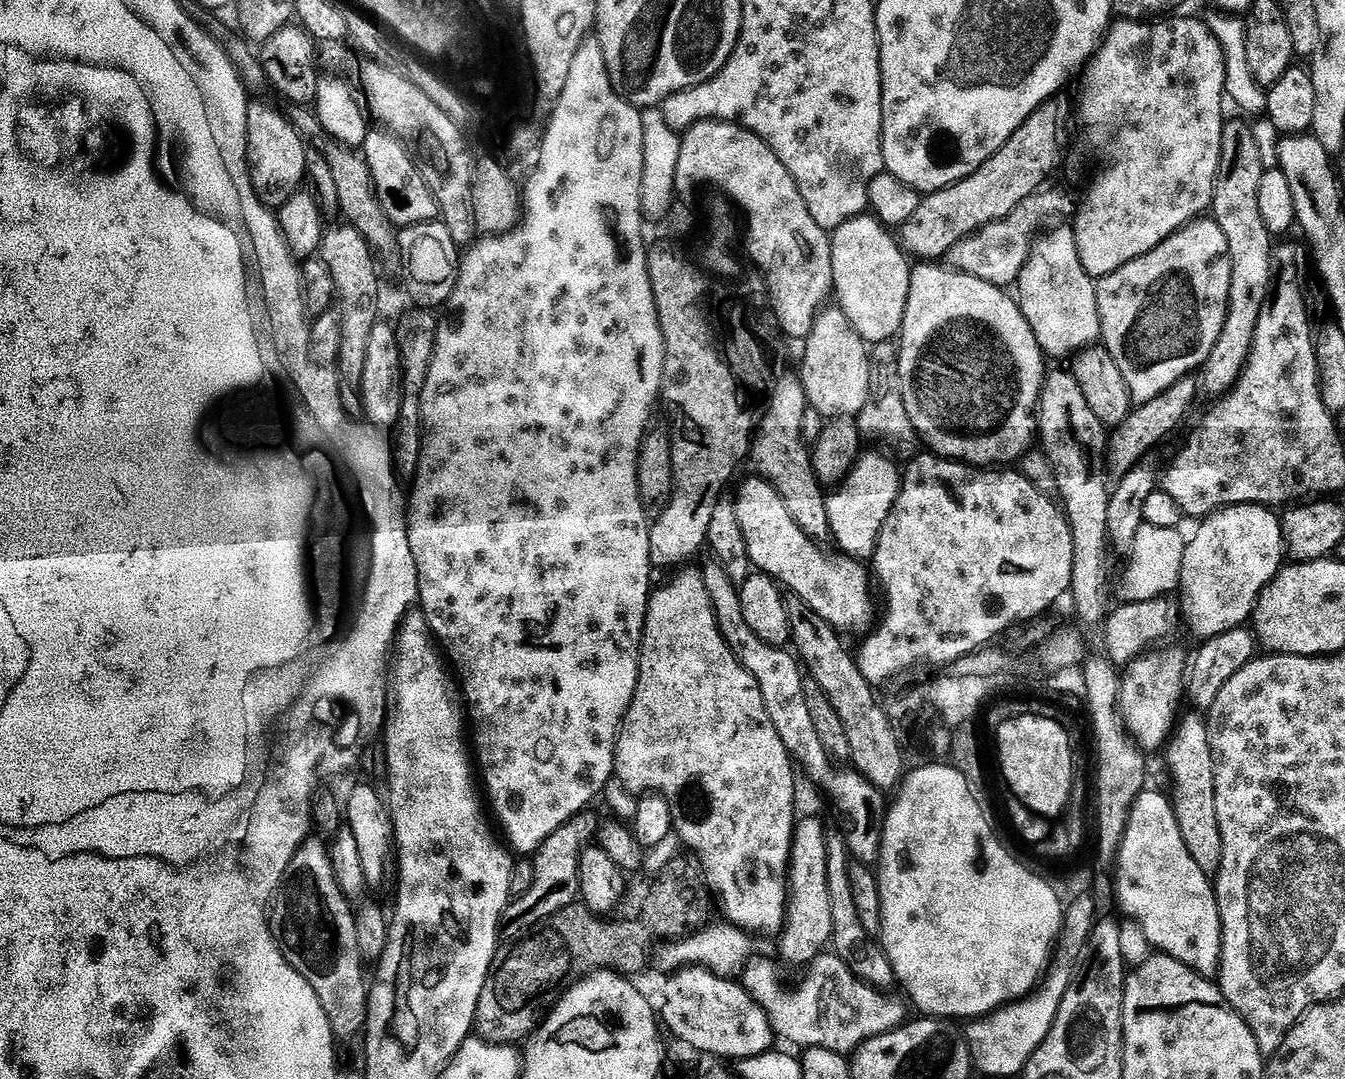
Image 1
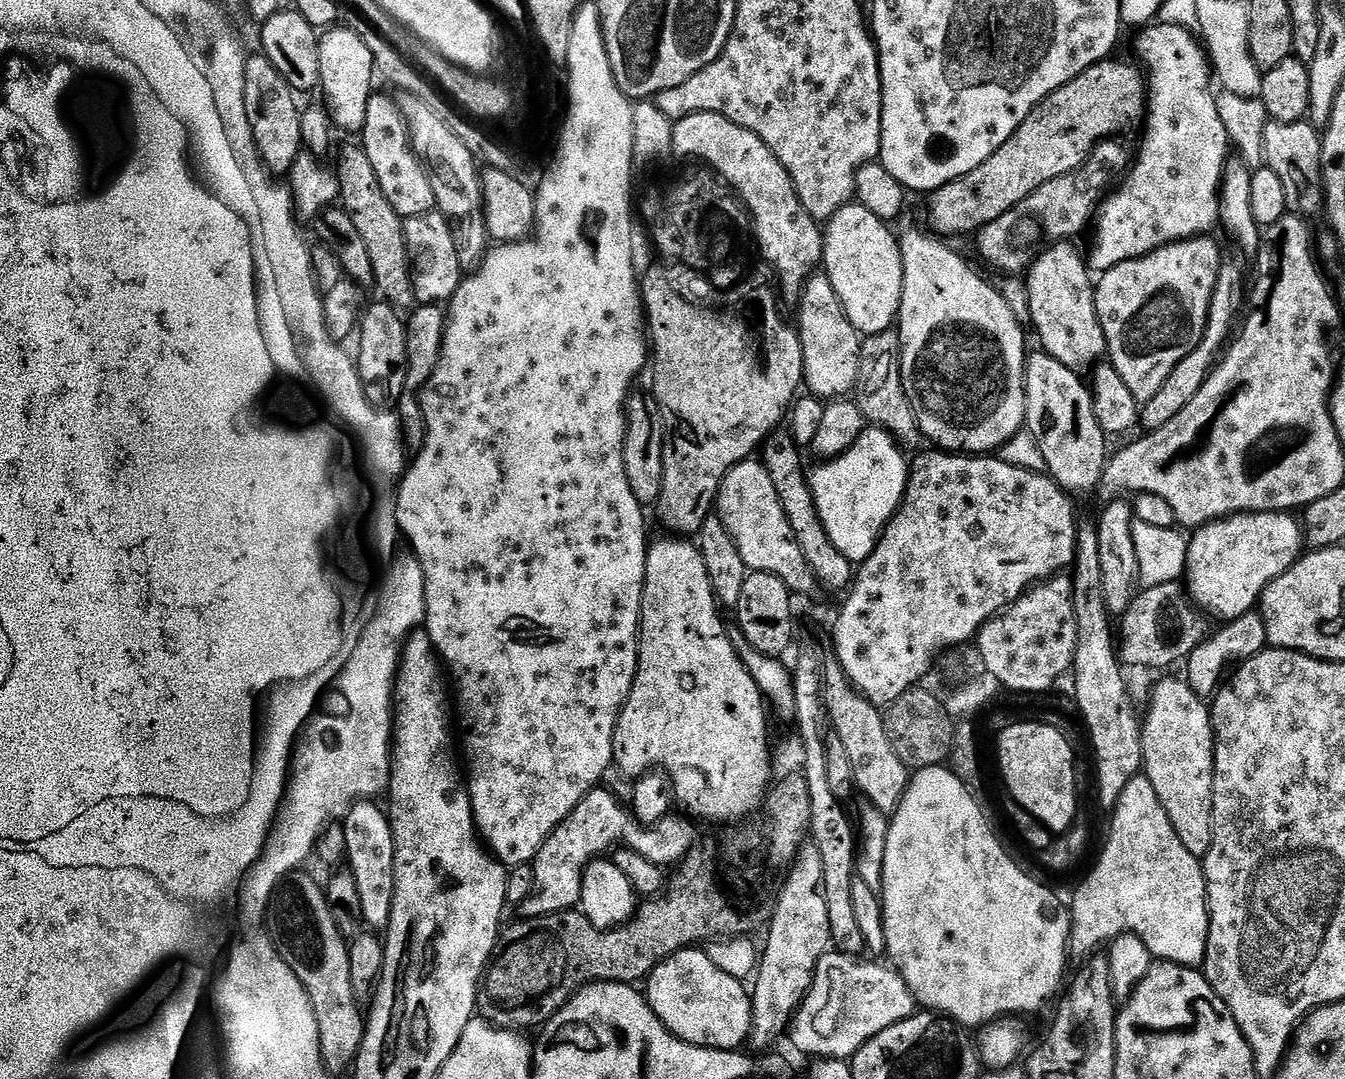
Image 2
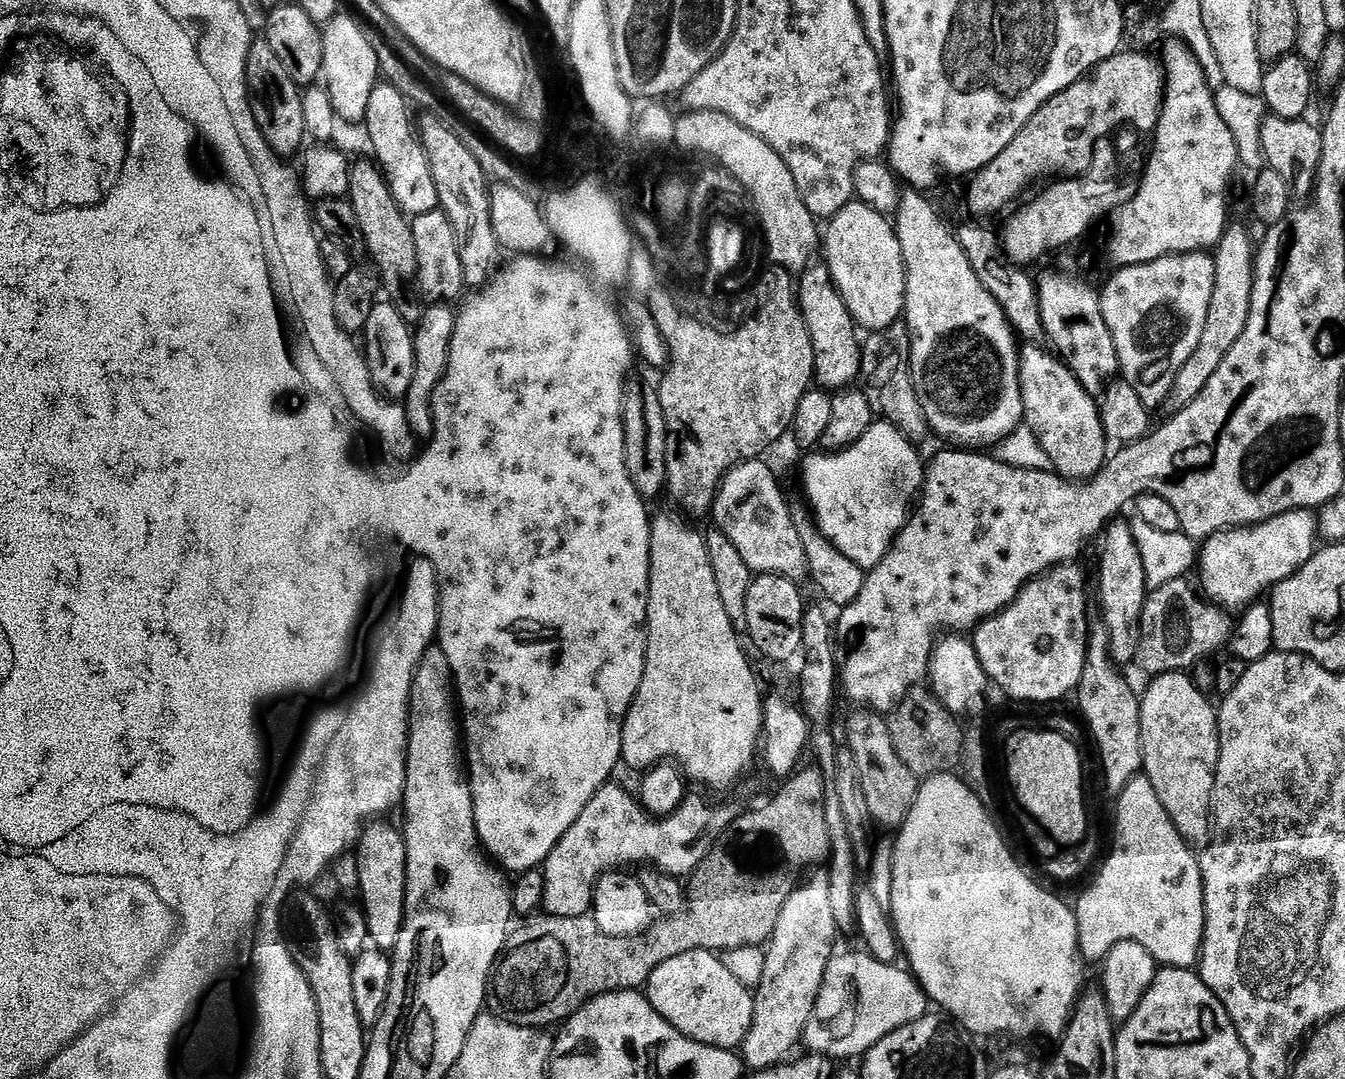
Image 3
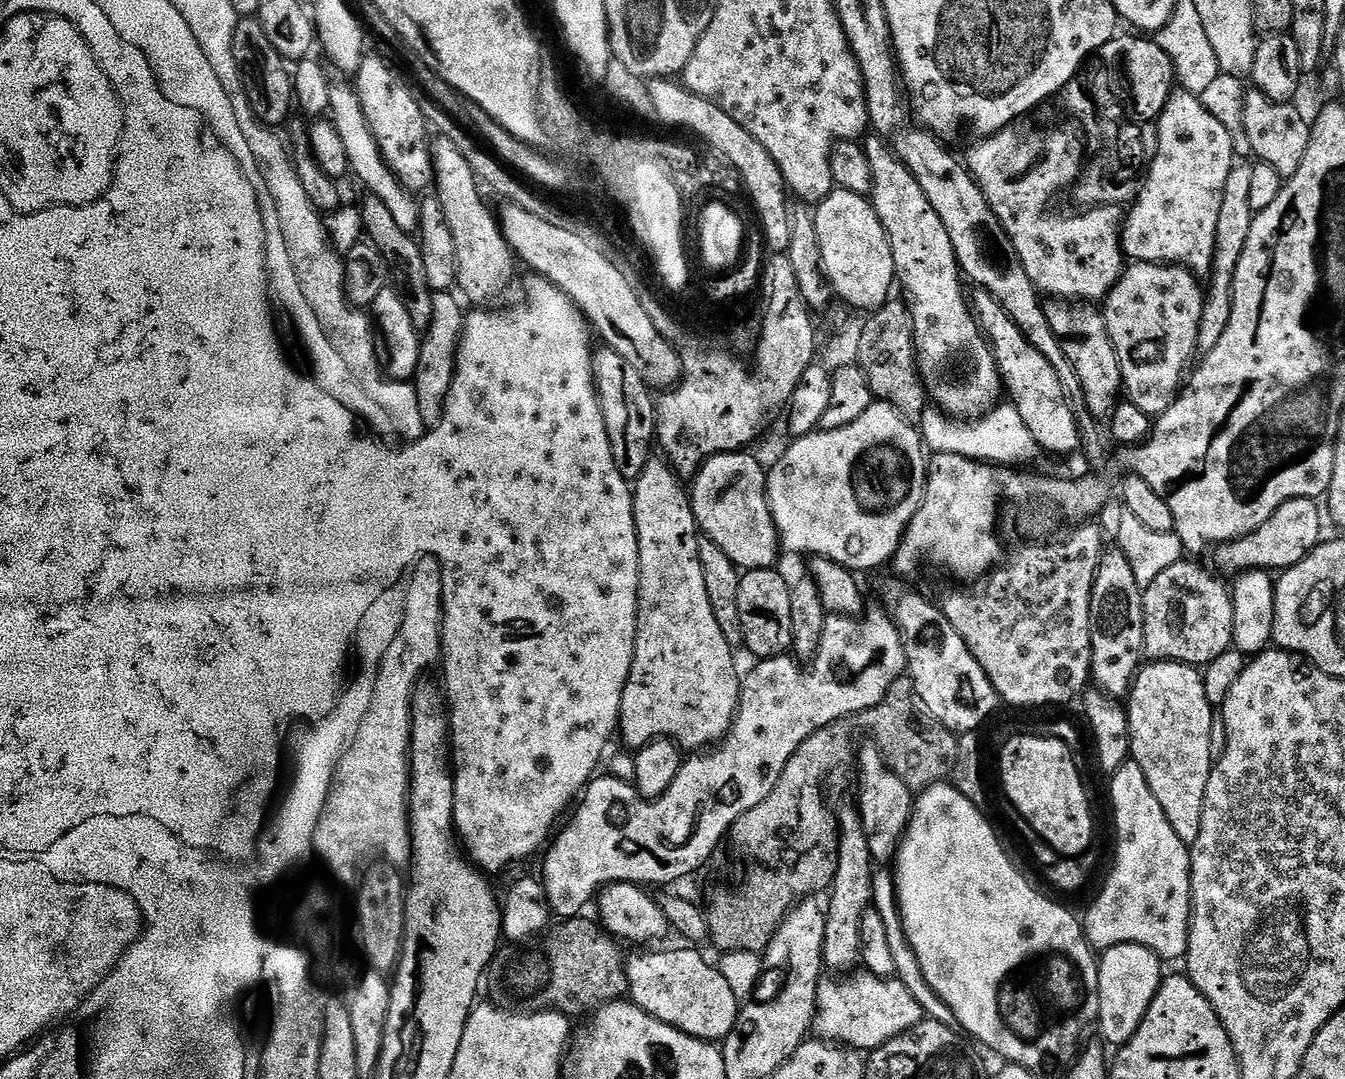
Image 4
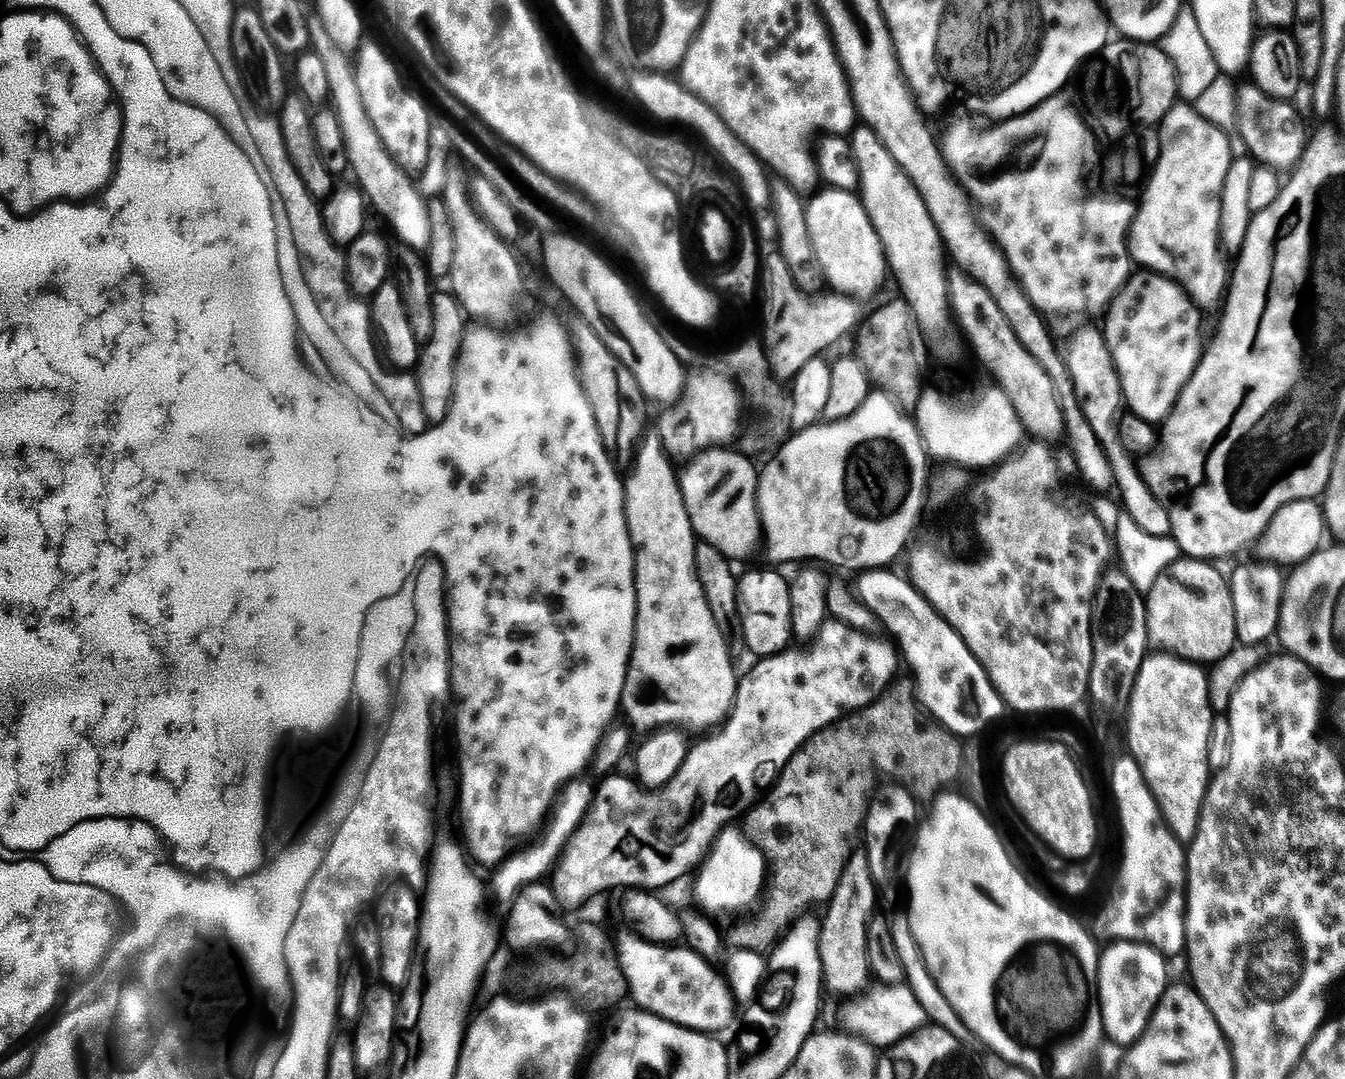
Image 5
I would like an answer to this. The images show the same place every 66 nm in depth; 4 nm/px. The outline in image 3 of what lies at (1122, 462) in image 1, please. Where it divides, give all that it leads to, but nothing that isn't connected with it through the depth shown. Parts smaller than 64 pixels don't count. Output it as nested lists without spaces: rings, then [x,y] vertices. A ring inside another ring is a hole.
[[[1229,223],[1225,227],[1222,238],[1214,249],[1216,269],[1214,270],[1214,290],[1210,298],[1208,313],[1204,319],[1204,329],[1200,341],[1190,354],[1190,358],[1176,375],[1176,384],[1172,387],[1171,399],[1177,400],[1177,405],[1189,404],[1210,382],[1214,370],[1222,362],[1222,358],[1234,346],[1234,342],[1246,330],[1246,322],[1250,314],[1252,301],[1252,273],[1254,271],[1254,240],[1244,224]]]

